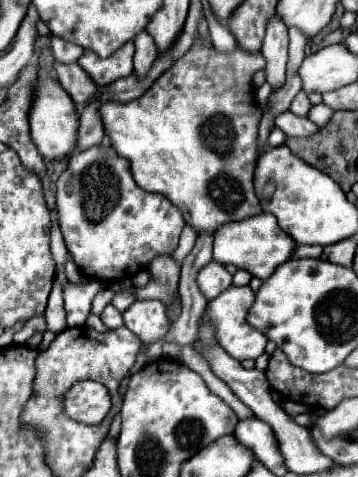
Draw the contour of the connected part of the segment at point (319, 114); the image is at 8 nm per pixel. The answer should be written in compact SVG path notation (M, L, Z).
M317 104L317 106L311 106L307 118L313 120L317 126L323 126L323 122L327 122L327 118L331 118L331 114L333 114L333 110L329 106Z

